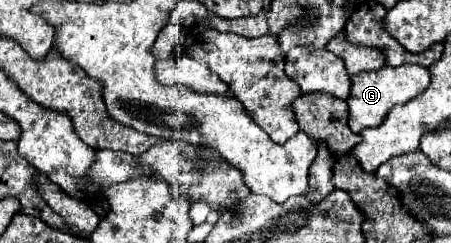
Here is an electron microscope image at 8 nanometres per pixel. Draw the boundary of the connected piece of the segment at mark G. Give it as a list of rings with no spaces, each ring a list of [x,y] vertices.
[[[399,65],[399,67],[381,67],[377,71],[359,73],[351,77],[351,95],[347,99],[349,105],[349,127],[353,133],[359,133],[367,127],[377,127],[389,109],[397,103],[405,103],[417,97],[421,91],[427,89],[431,81],[429,69],[421,65]]]

